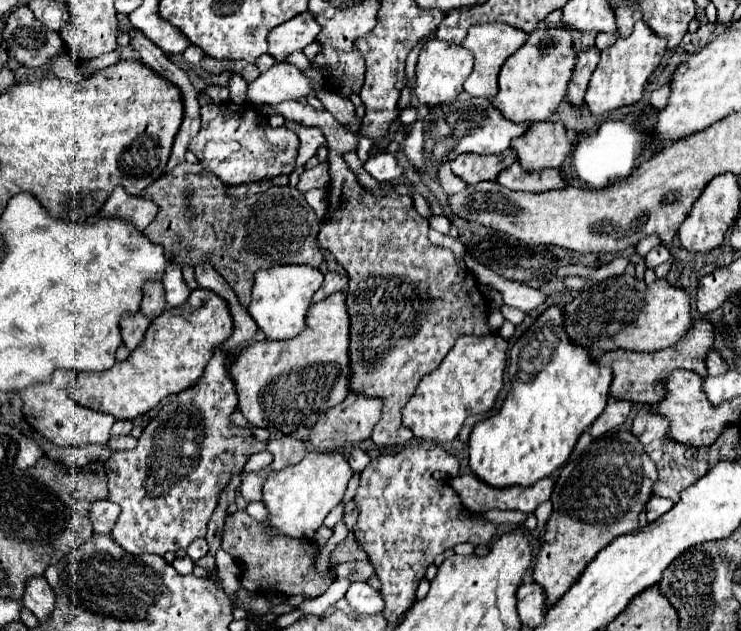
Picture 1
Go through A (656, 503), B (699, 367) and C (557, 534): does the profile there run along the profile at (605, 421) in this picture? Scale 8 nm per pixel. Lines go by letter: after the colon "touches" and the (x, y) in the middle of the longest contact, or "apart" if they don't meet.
A: apart
B: touches (622, 398)
C: touches (605, 434)

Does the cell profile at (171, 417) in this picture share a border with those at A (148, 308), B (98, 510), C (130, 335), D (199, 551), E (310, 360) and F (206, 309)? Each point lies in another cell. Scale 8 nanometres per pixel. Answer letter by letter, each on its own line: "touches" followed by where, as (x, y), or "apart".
A: apart
B: touches (118, 515)
C: apart
D: touches (193, 540)
E: touches (235, 391)
F: touches (201, 376)

